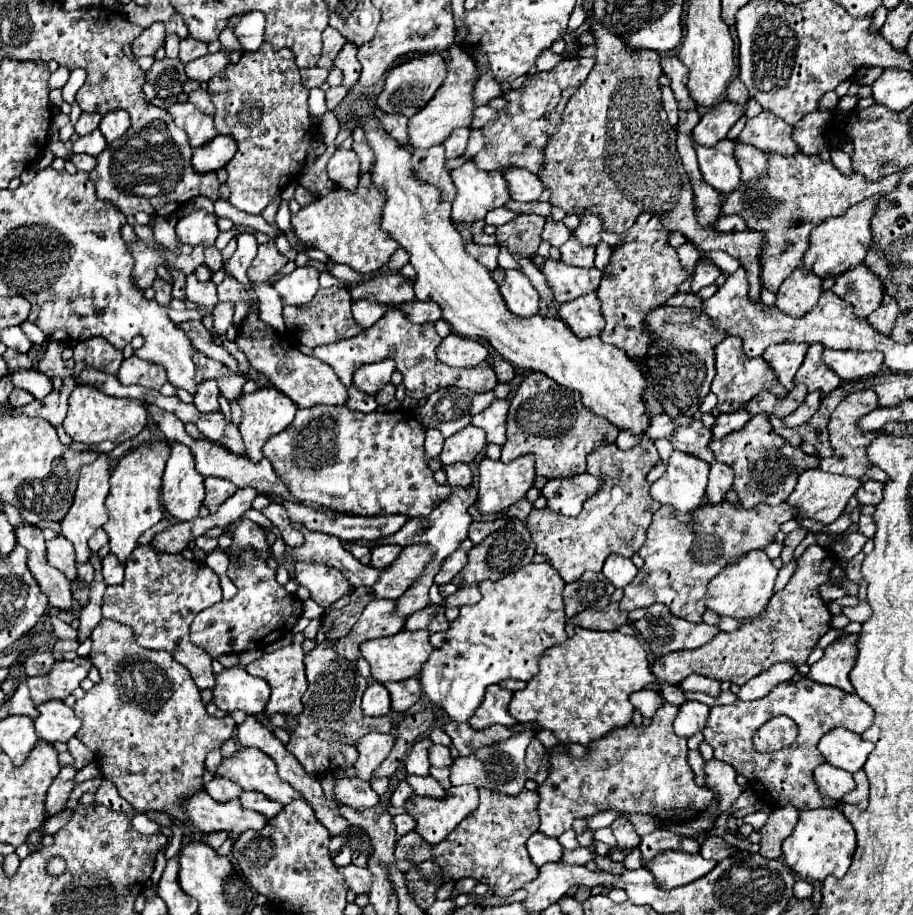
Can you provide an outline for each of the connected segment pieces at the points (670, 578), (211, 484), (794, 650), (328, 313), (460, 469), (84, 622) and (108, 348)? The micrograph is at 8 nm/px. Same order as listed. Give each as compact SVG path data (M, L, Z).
M724 500L720 504L700 506L692 512L690 522L680 522L674 508L662 506L654 512L652 524L646 532L646 542L638 552L644 558L644 566L624 588L620 608L632 612L636 608L648 608L662 602L674 612L674 616L690 622L702 622L708 580L718 576L726 566L738 562L740 556L752 550L762 550L766 544L774 542L780 526L796 518L796 514L798 510L788 502L780 502L778 506L762 502L748 510L742 504L736 506Z
M210 476L206 478L206 498L204 498L204 508L208 508L210 514L216 514L218 508L236 492L236 484L230 484L228 480Z
M818 544L808 546L806 552L800 556L796 572L792 574L788 584L770 598L770 604L766 606L766 616L760 616L758 620L742 620L742 626L736 632L720 632L706 646L658 656L652 666L654 676L674 686L678 686L682 678L694 672L722 682L728 680L744 684L778 662L788 662L792 666L804 664L810 652L816 648L818 640L830 630L832 616L826 608L826 602L818 594L818 586L830 582L828 574L832 566L834 556L830 550Z
M334 286L334 288L320 288L310 304L302 304L302 308L284 306L284 322L286 322L288 332L300 344L304 344L308 348L340 342L340 340L352 338L358 332L362 332L362 328L358 328L358 324L352 318L350 304L352 304L352 298L350 298L350 292L346 288L338 288L338 286Z
M464 462L442 466L442 470L446 472L450 486L470 486L472 484L472 470Z
M92 554L90 562L94 564L96 568L96 582L94 582L94 592L90 592L90 604L86 608L80 610L80 616L78 616L78 642L84 642L86 638L90 638L92 630L96 628L98 620L102 620L102 612L100 612L100 606L102 606L102 594L106 590L106 584L102 580L102 564L98 560L98 554Z
M92 338L78 342L74 346L74 372L78 374L86 364L94 364L94 368L106 372L106 374L118 374L118 368L122 364L122 352L114 348L108 340Z

